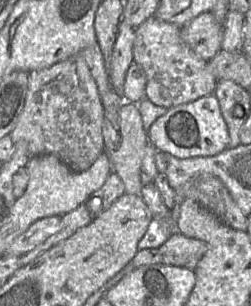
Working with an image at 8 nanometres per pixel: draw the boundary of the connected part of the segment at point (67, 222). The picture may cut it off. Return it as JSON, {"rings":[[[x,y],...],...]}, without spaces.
{"rings":[[[80,204],[74,210],[61,215],[59,230],[30,252],[21,255],[19,257],[21,266],[30,263],[44,252],[59,244],[61,241],[66,240],[78,229],[88,225],[91,221],[91,216],[83,204]]]}

